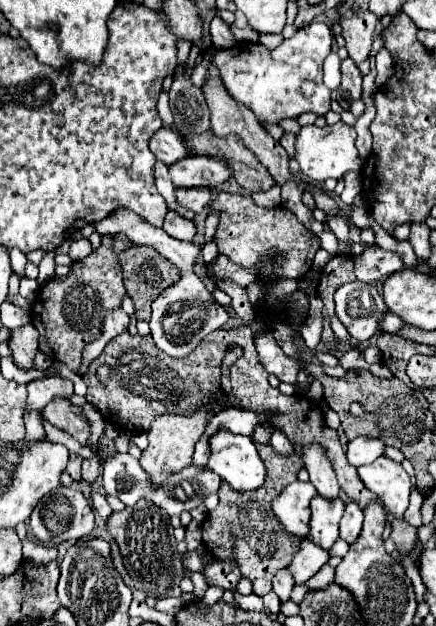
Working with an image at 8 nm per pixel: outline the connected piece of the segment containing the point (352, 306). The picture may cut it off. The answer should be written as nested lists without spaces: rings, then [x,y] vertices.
[[[344,283],[336,289],[334,303],[336,317],[356,341],[370,339],[378,331],[376,321],[380,321],[386,311],[386,303],[376,283]]]

